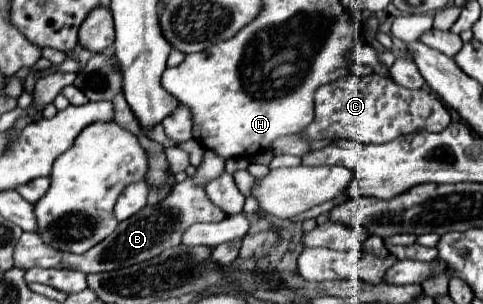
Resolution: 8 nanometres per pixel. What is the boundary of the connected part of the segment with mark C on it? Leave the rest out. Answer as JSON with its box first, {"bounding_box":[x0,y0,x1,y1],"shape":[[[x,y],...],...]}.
{"bounding_box":[271,74,451,156],"shape":[[[349,74],[321,86],[315,92],[315,120],[303,132],[279,138],[271,152],[301,156],[309,150],[309,142],[323,138],[351,138],[363,144],[385,144],[409,132],[439,132],[449,122],[451,114],[447,106],[443,106],[443,102],[439,102],[439,98],[429,90],[407,90],[391,82],[391,78],[383,78],[379,74],[363,78]]]}

